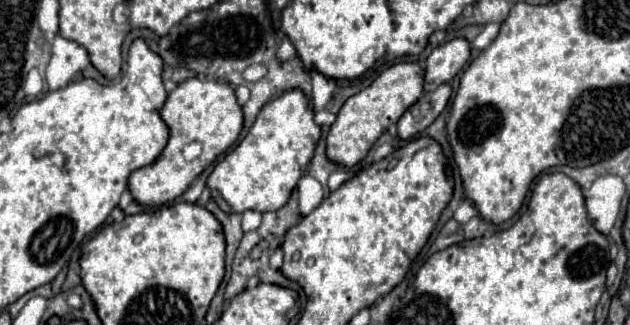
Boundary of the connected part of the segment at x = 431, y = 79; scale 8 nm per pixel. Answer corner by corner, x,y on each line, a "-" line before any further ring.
454,38
440,44
426,60
424,90
436,90
436,86
450,82
470,60
470,42
466,38

